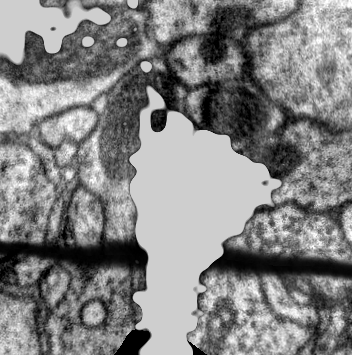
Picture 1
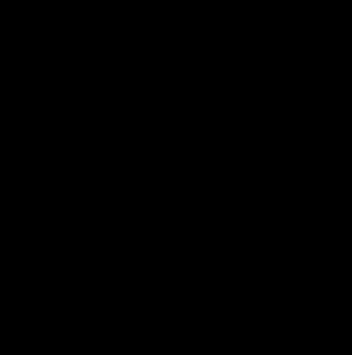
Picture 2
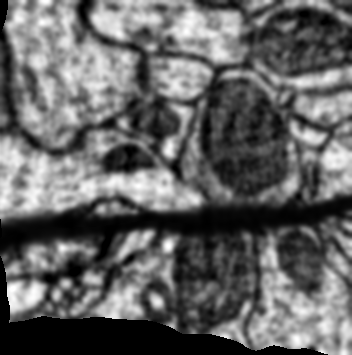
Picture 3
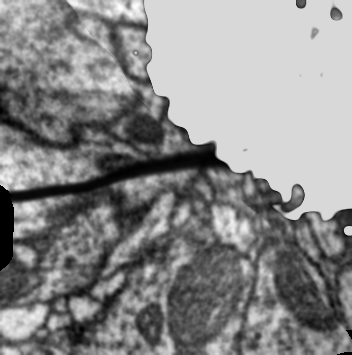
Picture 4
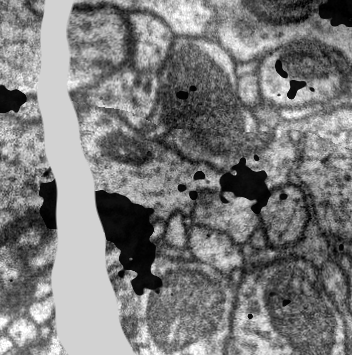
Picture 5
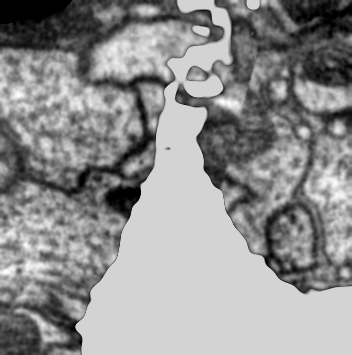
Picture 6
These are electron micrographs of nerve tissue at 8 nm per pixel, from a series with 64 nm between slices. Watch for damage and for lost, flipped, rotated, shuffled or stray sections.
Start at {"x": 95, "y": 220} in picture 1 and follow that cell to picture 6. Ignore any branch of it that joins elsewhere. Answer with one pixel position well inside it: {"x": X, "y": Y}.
{"x": 293, "y": 236}

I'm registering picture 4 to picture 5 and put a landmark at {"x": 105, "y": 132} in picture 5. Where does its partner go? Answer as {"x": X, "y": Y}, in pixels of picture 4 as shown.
{"x": 118, "y": 152}

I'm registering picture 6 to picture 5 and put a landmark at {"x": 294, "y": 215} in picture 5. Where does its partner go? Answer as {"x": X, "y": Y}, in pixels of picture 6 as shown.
{"x": 301, "y": 234}

